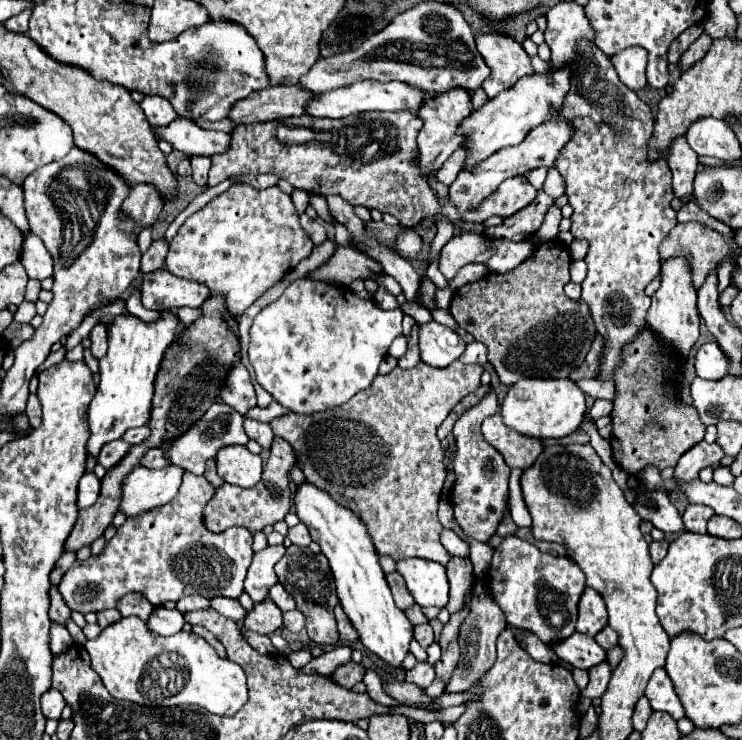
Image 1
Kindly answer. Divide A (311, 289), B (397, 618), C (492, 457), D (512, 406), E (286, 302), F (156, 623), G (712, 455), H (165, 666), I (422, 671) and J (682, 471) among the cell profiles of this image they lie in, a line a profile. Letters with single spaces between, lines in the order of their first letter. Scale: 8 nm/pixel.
A E
B
C
D
F
G J
H
I

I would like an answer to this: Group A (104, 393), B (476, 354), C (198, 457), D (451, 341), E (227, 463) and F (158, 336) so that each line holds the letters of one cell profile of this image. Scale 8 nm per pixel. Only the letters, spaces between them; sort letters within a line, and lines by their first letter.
A F
B
C
D
E

